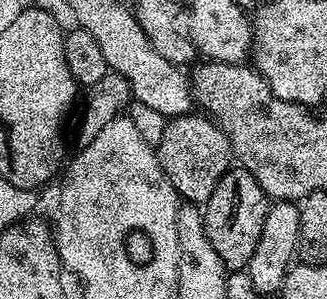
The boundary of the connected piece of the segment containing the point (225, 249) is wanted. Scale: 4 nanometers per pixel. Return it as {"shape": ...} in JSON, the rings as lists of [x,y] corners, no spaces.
{"shape":[[[232,168],[212,188],[212,196],[204,203],[202,223],[204,232],[216,248],[216,256],[220,256],[227,271],[242,272],[252,260],[252,252],[256,252],[256,244],[260,244],[260,232],[264,229],[264,216],[271,208],[264,188],[256,184],[256,176],[241,168]]]}

